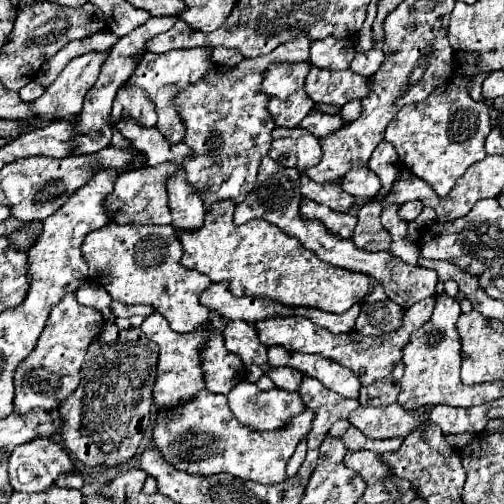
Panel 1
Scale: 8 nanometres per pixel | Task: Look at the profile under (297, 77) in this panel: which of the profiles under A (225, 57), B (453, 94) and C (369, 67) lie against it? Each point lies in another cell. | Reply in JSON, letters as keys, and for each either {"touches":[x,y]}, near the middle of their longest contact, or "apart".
{"A":"apart","B":"apart","C":"apart"}

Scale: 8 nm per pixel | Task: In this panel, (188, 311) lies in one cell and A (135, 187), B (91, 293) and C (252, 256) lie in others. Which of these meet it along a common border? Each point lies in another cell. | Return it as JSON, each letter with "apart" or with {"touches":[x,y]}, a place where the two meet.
{"A":{"touches":[139,223]},"B":{"touches":[103,287]},"C":{"touches":[182,257]}}

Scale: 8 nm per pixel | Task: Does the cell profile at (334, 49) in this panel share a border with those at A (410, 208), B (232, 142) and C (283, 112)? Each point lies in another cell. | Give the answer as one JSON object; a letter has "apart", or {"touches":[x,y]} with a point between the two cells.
{"A":"apart","B":{"touches":[309,51]},"C":"apart"}

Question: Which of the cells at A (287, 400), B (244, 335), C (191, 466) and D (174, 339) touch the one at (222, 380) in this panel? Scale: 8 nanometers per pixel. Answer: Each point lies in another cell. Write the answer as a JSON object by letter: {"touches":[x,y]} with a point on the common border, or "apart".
{"A":{"touches":[235,386]},"B":{"touches":[232,351]},"C":{"touches":[216,392]},"D":{"touches":[203,357]}}

